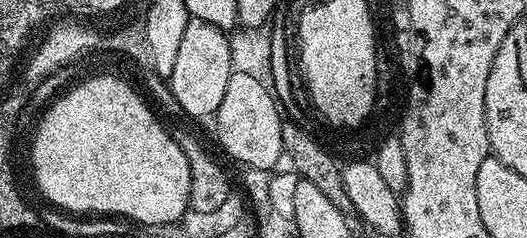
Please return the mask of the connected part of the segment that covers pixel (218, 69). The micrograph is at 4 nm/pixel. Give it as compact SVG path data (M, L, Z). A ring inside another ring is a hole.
M190 17L175 58L175 71L171 71L167 78L178 107L189 117L212 118L219 103L223 103L223 91L227 91L227 79L233 72L230 38L226 30L198 17Z

